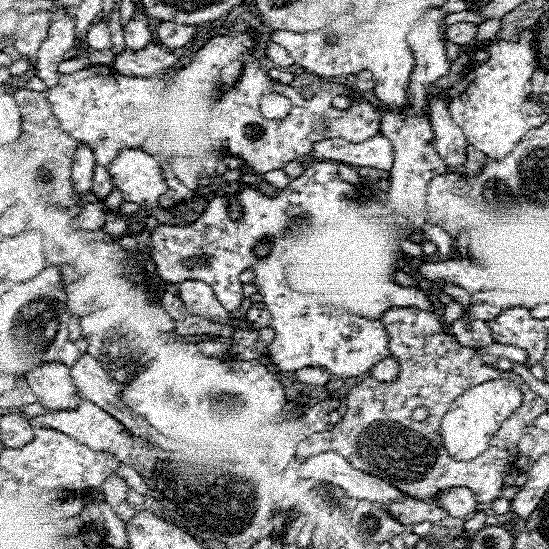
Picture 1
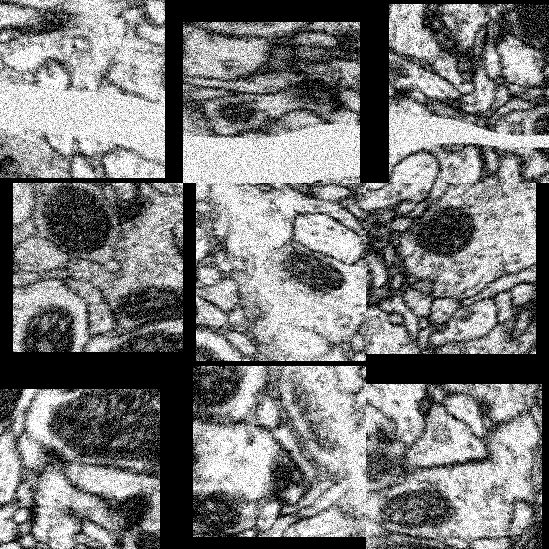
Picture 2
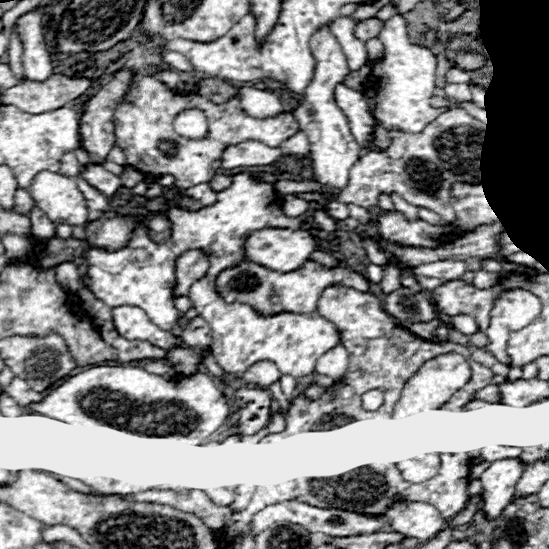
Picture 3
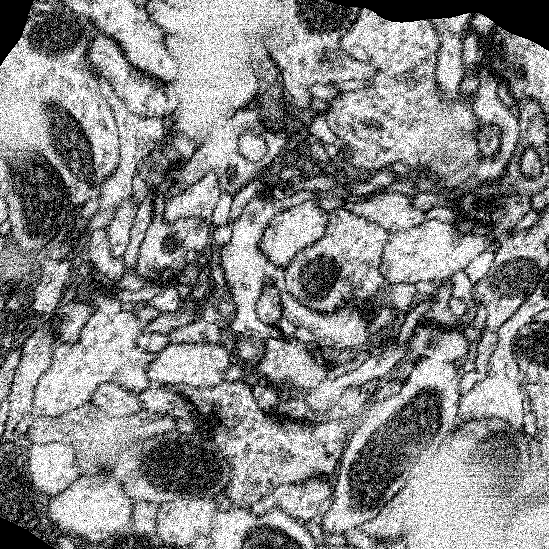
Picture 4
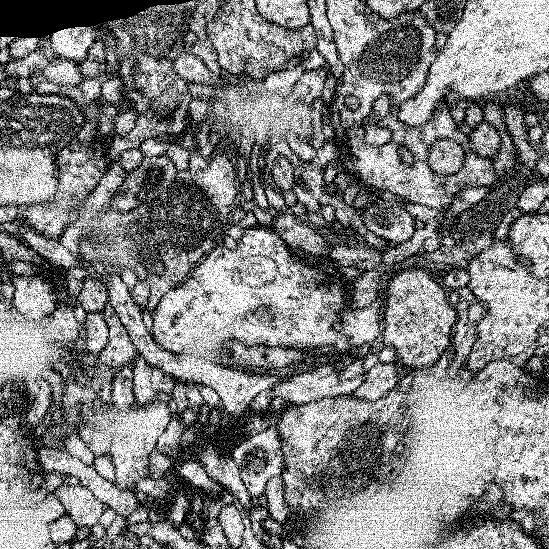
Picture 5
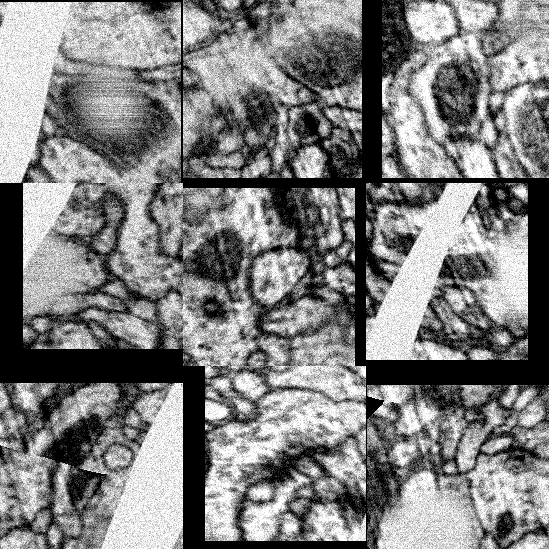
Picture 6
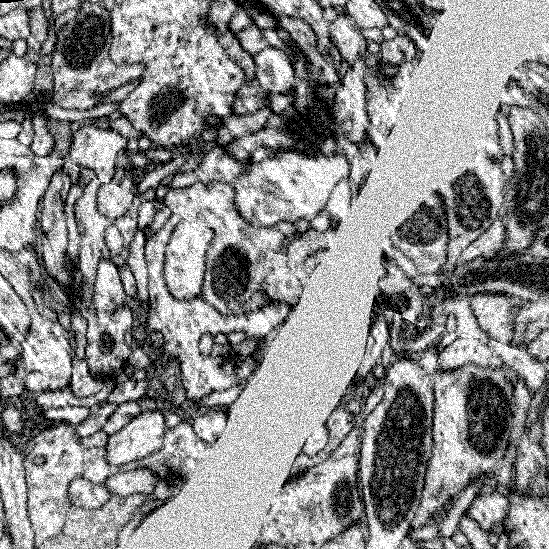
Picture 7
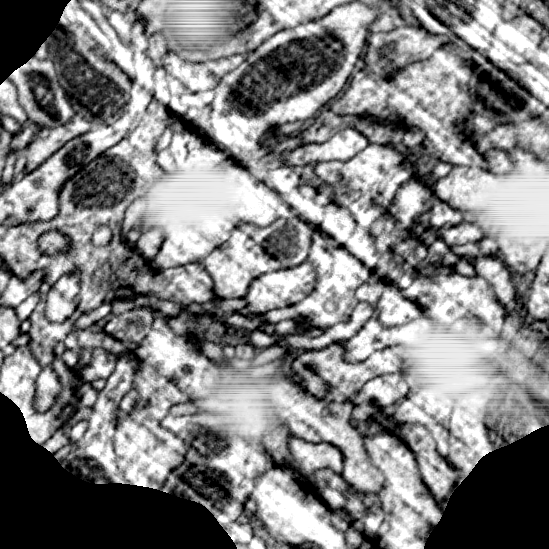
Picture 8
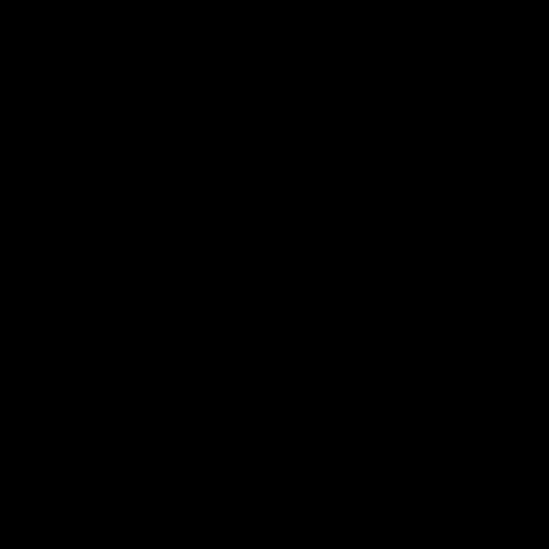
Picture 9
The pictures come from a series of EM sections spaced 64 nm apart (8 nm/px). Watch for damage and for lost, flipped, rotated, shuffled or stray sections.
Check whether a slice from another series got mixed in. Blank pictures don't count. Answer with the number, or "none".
5

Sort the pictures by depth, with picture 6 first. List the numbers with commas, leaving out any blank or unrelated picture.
6, 1, 3, 8, 4, 7, 2

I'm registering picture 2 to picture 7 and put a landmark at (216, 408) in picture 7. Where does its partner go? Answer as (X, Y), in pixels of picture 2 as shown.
(209, 244)

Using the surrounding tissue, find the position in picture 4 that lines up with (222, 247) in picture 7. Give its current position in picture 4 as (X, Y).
(322, 251)

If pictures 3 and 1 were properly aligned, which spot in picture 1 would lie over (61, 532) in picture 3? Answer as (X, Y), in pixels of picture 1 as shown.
(121, 471)

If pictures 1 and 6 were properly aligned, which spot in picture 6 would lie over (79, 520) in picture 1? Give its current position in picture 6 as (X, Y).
(336, 478)

